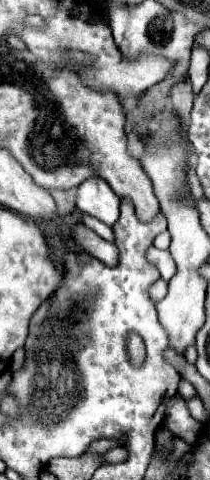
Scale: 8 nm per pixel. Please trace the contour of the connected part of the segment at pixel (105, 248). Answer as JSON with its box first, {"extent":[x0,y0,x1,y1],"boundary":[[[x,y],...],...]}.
{"extent":[73,225,119,265],"boundary":[[[75,225],[73,237],[83,245],[83,249],[89,249],[89,253],[103,261],[105,265],[117,265],[119,259],[117,259],[117,247],[114,243],[105,241],[99,235],[95,235],[85,225]]]}

